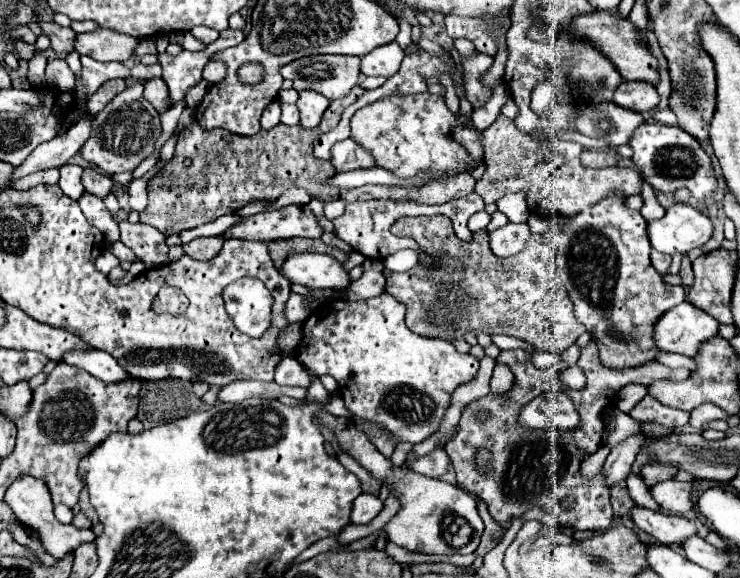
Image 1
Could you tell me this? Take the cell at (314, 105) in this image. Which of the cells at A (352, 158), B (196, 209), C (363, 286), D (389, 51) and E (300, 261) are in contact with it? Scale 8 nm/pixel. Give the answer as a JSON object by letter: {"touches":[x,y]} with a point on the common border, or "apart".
{"A":"apart","B":{"touches":[319,121]},"C":"apart","D":"apart","E":"apart"}

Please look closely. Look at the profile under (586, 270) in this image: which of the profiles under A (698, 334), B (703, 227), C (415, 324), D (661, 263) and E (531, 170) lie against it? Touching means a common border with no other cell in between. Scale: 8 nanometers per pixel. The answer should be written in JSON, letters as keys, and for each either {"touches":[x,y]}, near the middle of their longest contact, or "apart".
{"A":{"touches":[659,319]},"B":{"touches":[648,236]},"C":{"touches":[572,309]},"D":{"touches":[653,265]},"E":{"touches":[597,201]}}

